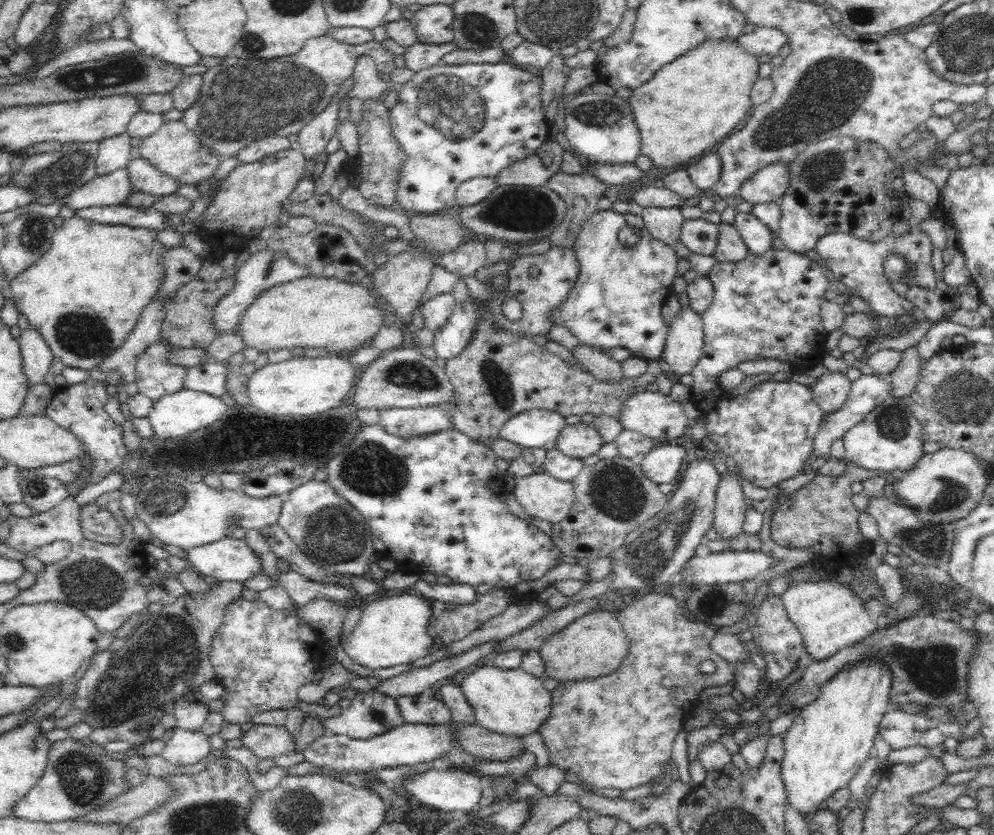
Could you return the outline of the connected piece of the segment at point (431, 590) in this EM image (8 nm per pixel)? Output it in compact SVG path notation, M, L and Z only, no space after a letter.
M418 579L414 586L426 599L436 599L446 603L456 602L457 605L470 604L478 596L476 587L468 584L432 584Z

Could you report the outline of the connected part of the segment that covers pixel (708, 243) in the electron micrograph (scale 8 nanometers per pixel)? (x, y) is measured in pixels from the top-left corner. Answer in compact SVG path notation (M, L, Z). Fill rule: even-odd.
M702 218L685 220L681 227L679 240L694 254L710 256L713 254L718 242L719 227Z

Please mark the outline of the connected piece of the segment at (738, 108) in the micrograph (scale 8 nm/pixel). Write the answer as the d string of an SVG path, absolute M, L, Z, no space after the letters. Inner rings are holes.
M735 38L706 40L675 61L665 64L648 82L633 89L626 101L640 132L640 155L651 158L656 168L676 167L700 156L706 148L720 144L722 139L732 134L754 107L750 101L750 90L758 78L760 63L757 57L740 48Z

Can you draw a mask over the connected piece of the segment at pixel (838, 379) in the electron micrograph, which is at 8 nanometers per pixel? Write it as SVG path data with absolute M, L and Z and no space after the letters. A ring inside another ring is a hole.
M828 371L817 377L811 391L814 401L826 414L838 410L846 402L850 388L851 381L846 373Z

